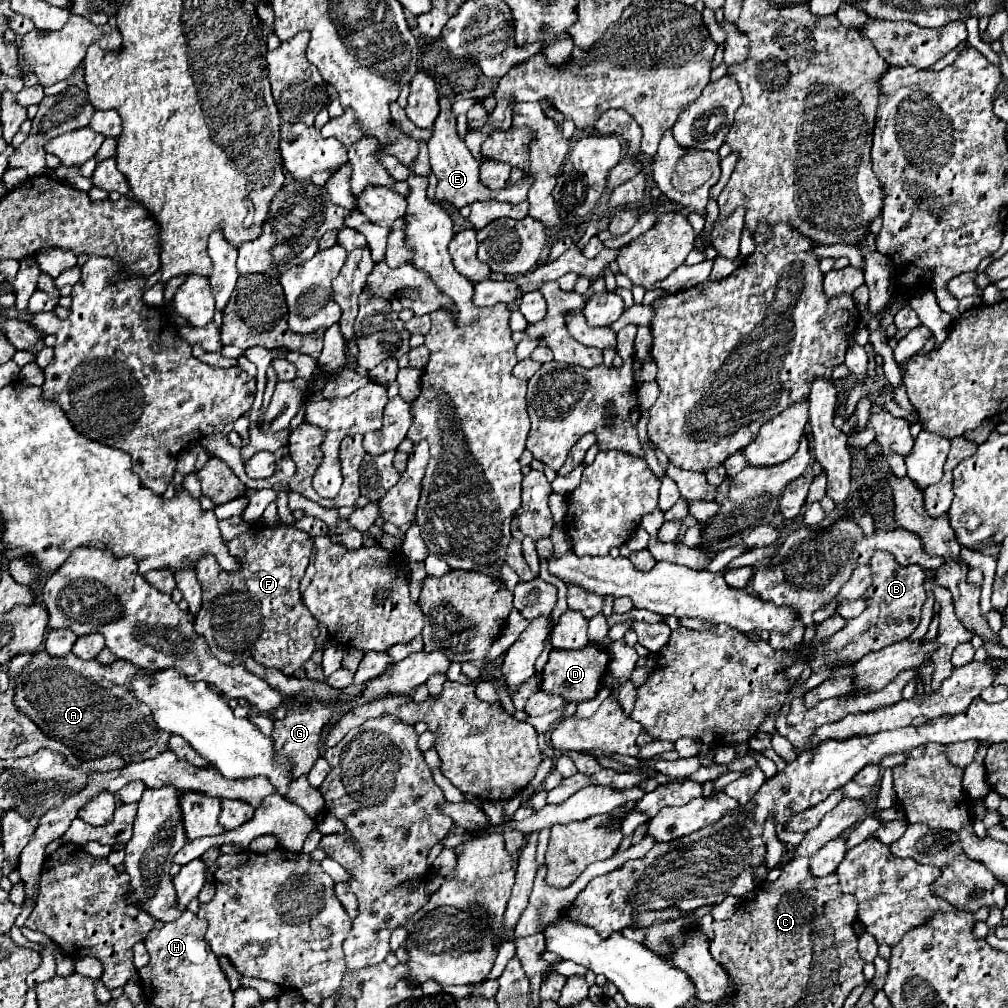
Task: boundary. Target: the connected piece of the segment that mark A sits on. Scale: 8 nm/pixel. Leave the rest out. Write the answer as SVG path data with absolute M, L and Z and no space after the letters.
M37 652L17 676L15 706L55 740L67 744L85 760L117 754L127 762L155 758L167 750L169 732L163 732L153 722L149 708L133 700L129 680L139 668L127 660L115 660L109 666L97 660L81 660L75 654L53 658L47 652Z

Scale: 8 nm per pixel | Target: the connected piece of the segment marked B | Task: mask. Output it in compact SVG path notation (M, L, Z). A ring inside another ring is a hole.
M877 550L873 554L869 568L873 582L871 588L867 588L867 592L863 594L863 598L867 600L867 608L863 610L861 616L849 620L843 630L835 632L825 644L827 648L825 654L821 654L821 660L825 660L825 664L833 670L847 664L851 666L855 660L863 658L871 650L881 650L889 644L909 638L909 634L917 628L921 620L921 608L927 600L927 592L923 586L925 582L923 568L917 568L913 564L899 566L897 560L891 556L891 552L883 552L883 550Z

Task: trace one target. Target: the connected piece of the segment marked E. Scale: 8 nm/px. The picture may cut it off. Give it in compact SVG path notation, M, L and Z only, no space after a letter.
M441 98L441 112L433 124L433 136L427 142L429 146L429 158L431 158L431 170L437 176L437 194L435 200L439 202L449 202L455 208L463 208L467 202L475 202L475 200L503 200L503 202L513 202L519 204L527 198L529 186L531 186L531 178L525 176L521 182L507 186L503 190L489 190L487 186L483 186L479 182L479 166L481 162L477 162L471 152L467 150L465 142L459 140L457 130L455 130L455 116L451 114L451 102L447 98Z

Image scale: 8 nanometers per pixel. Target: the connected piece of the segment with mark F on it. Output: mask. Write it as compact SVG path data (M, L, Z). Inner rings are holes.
M251 524L245 534L227 542L227 546L231 554L241 560L239 572L223 572L217 560L211 556L203 556L195 568L203 588L203 606L195 616L195 632L205 636L211 652L225 664L243 664L245 658L251 656L261 666L279 668L283 674L291 676L305 664L305 660L311 658L315 650L315 640L311 632L319 624L315 616L309 614L299 594L299 582L311 558L311 536L293 526L281 526L271 530Z

